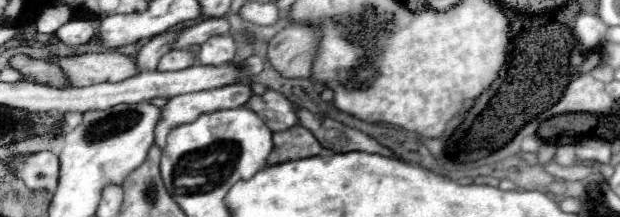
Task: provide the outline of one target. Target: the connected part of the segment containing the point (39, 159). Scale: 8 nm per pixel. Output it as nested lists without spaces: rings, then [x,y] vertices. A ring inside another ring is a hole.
[[[40,151],[24,161],[22,169],[18,169],[18,177],[26,183],[28,189],[40,191],[46,189],[50,193],[56,191],[58,181],[58,157],[52,151]]]

